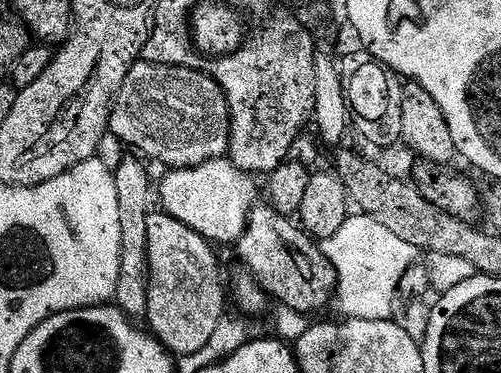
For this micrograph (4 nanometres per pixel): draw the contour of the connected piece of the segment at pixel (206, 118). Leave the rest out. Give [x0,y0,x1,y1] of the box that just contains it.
[108,63,228,168]

